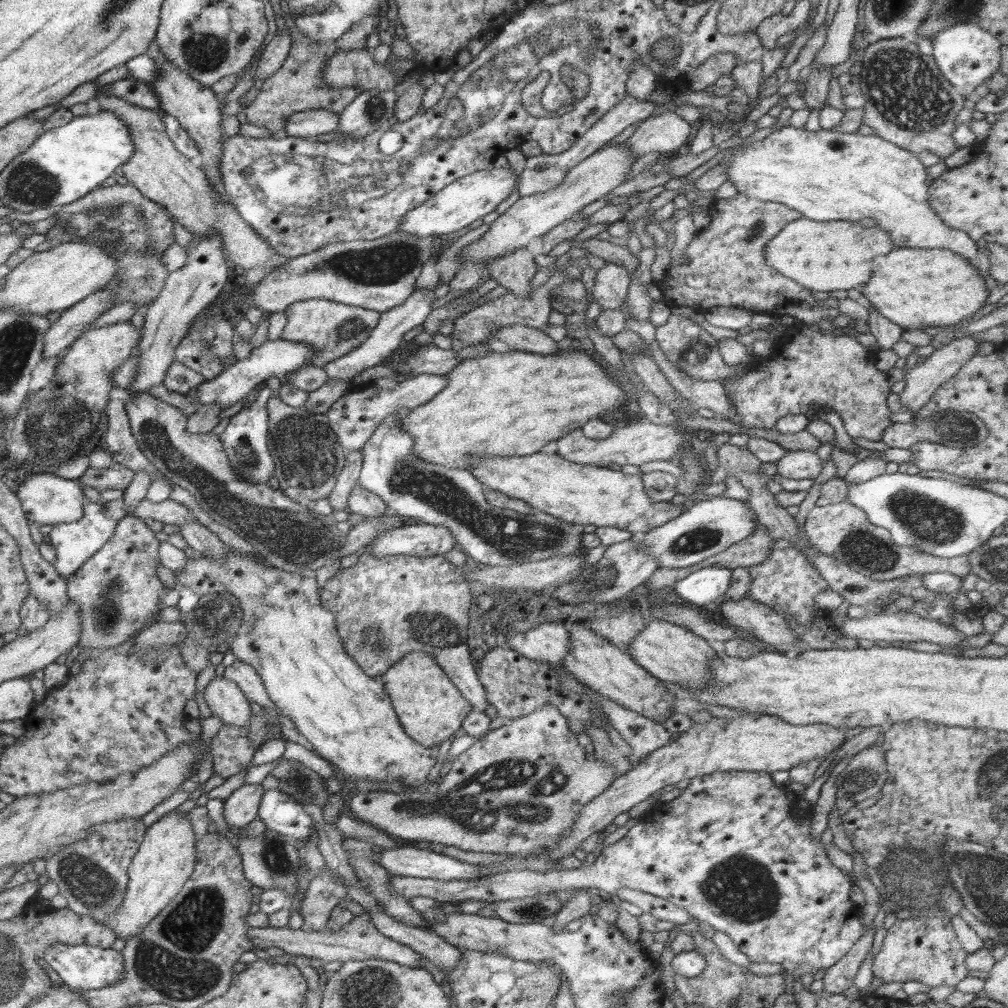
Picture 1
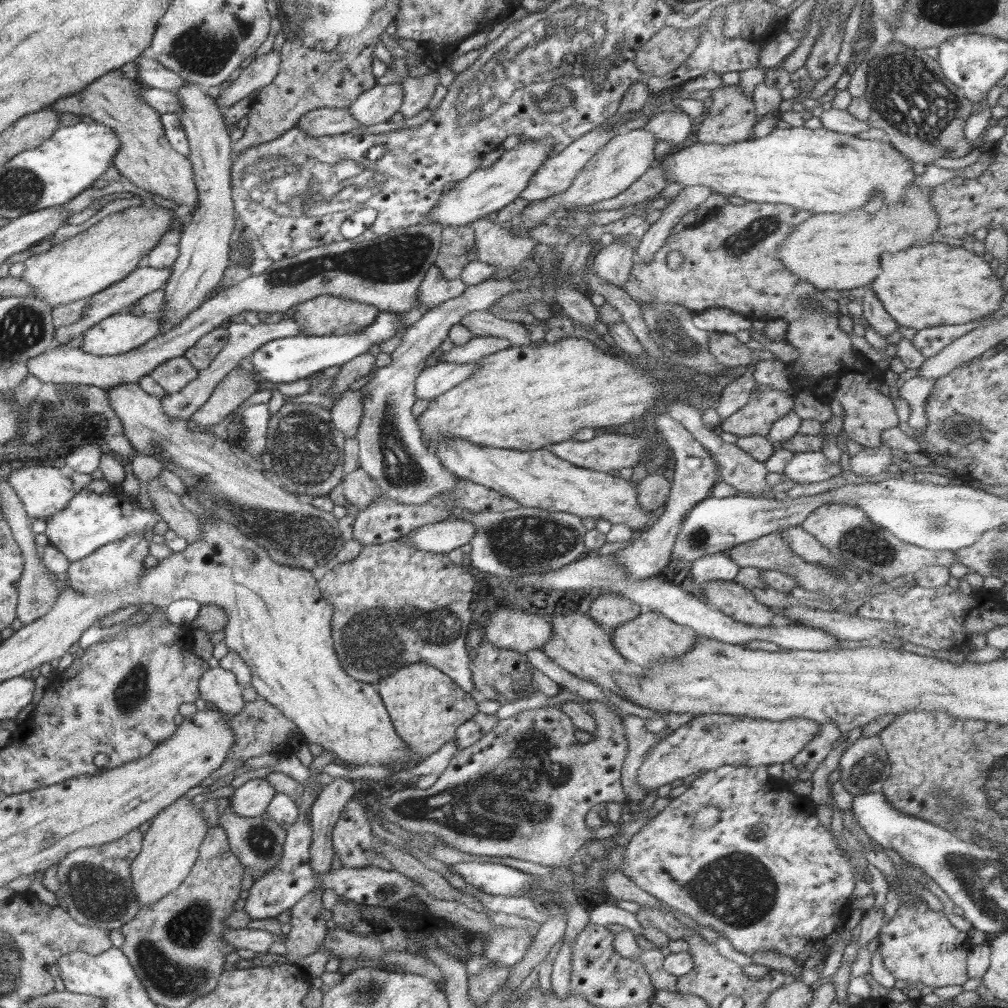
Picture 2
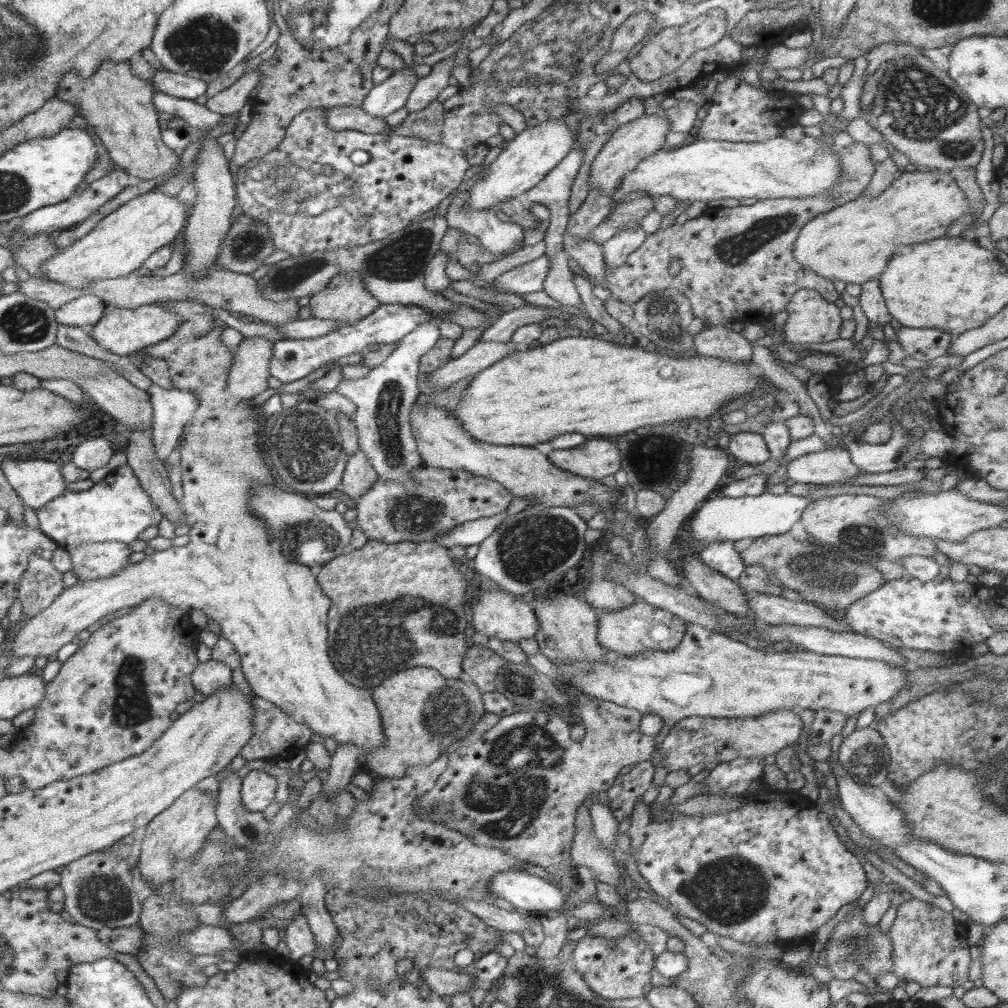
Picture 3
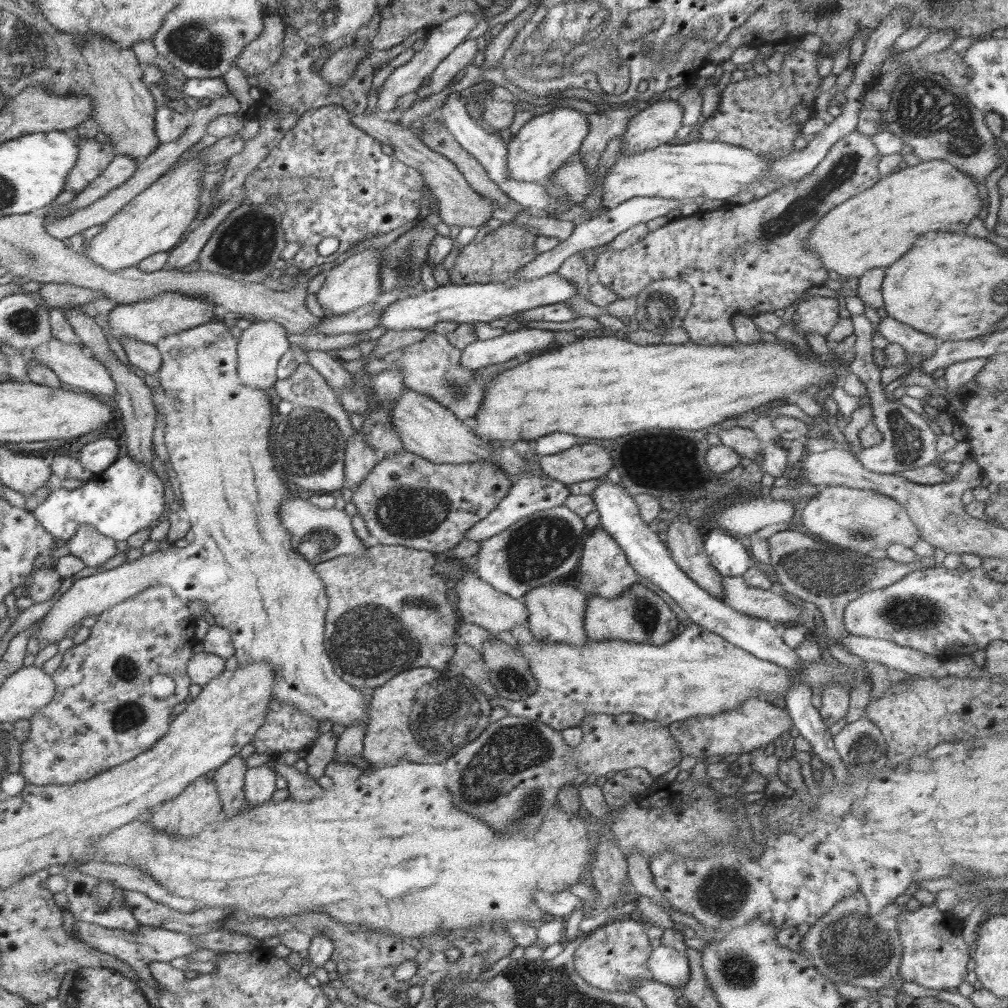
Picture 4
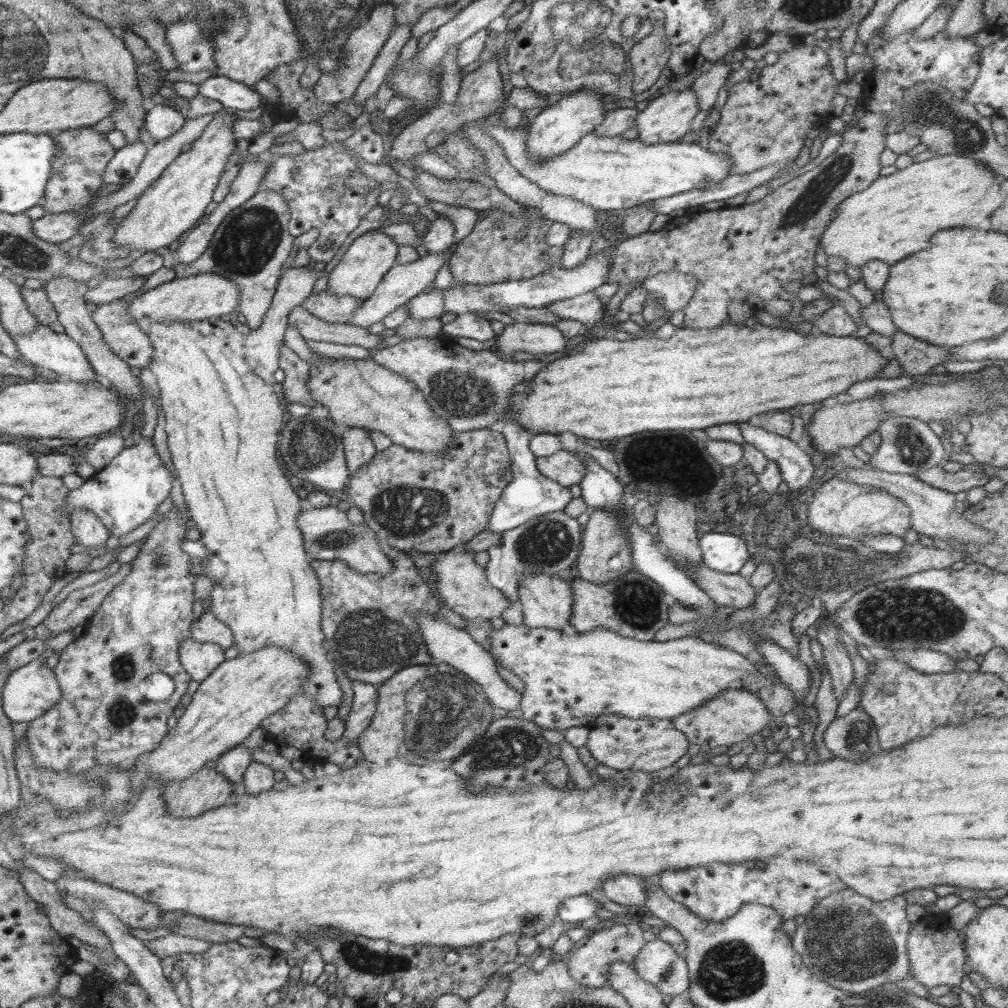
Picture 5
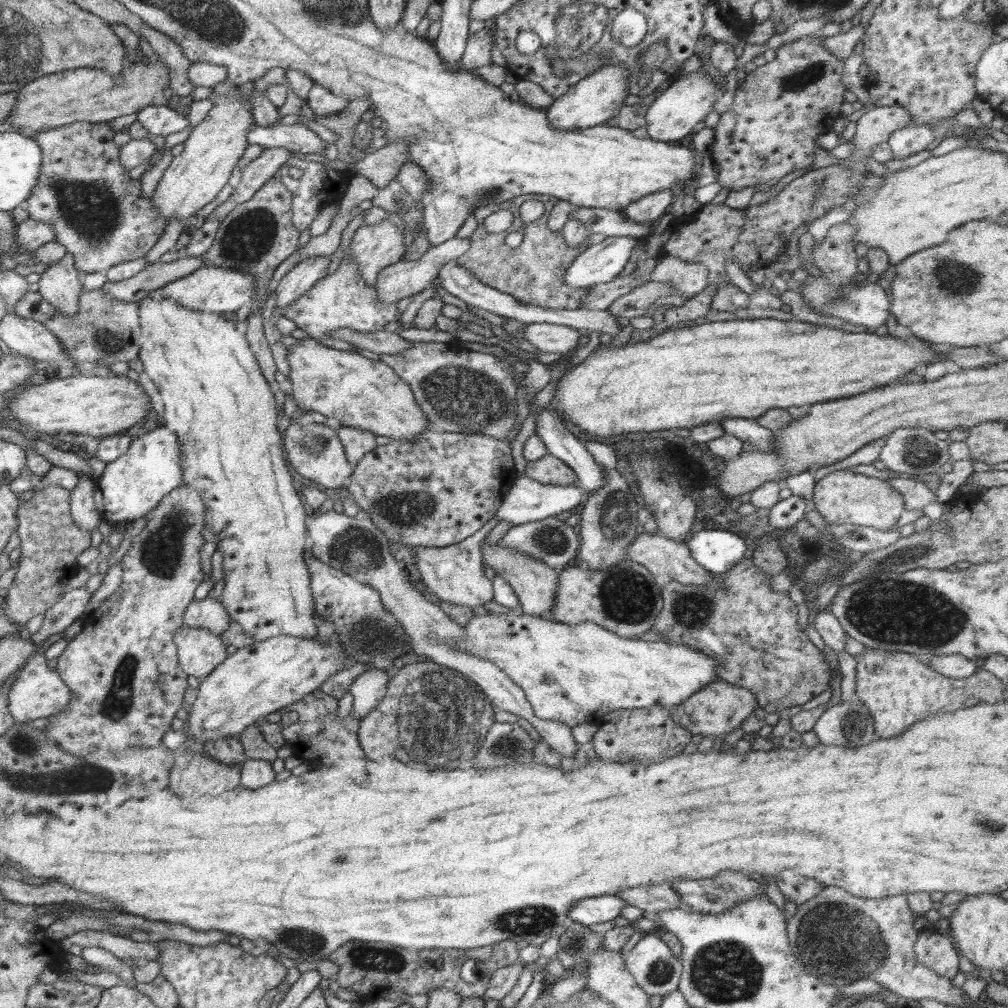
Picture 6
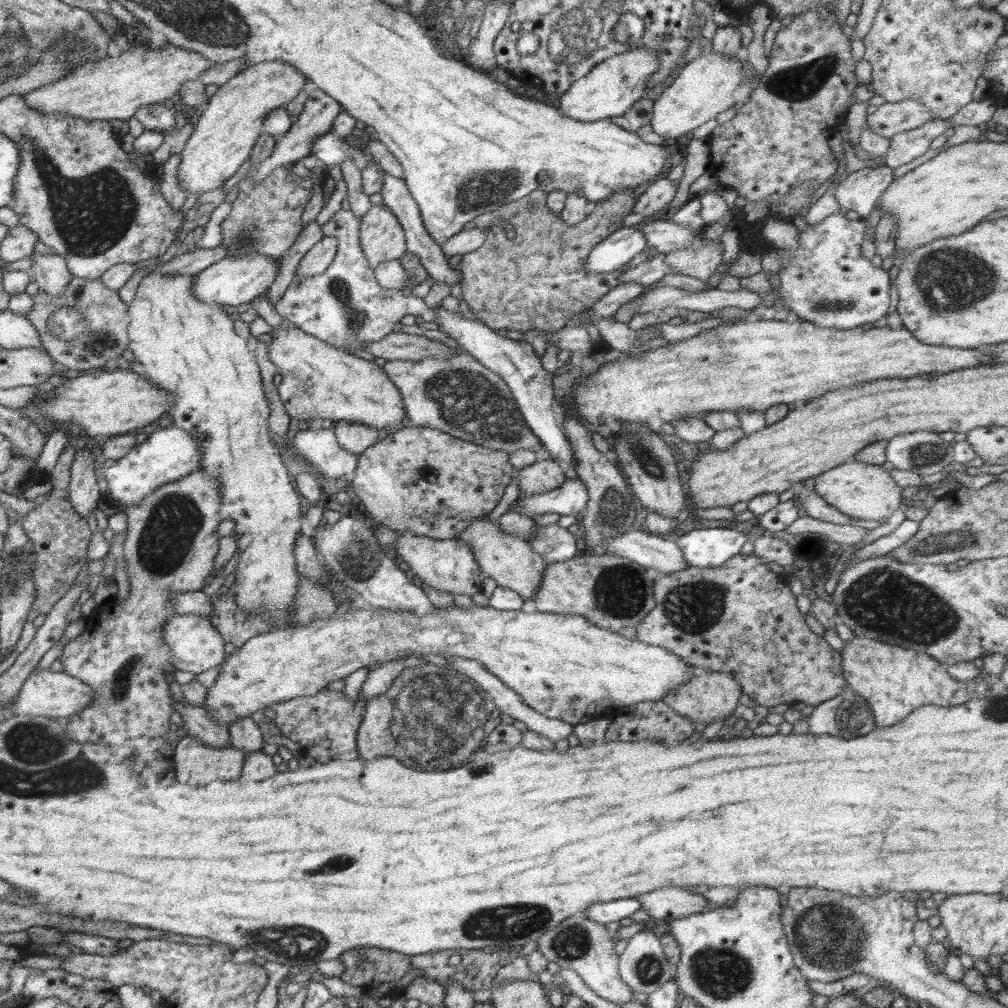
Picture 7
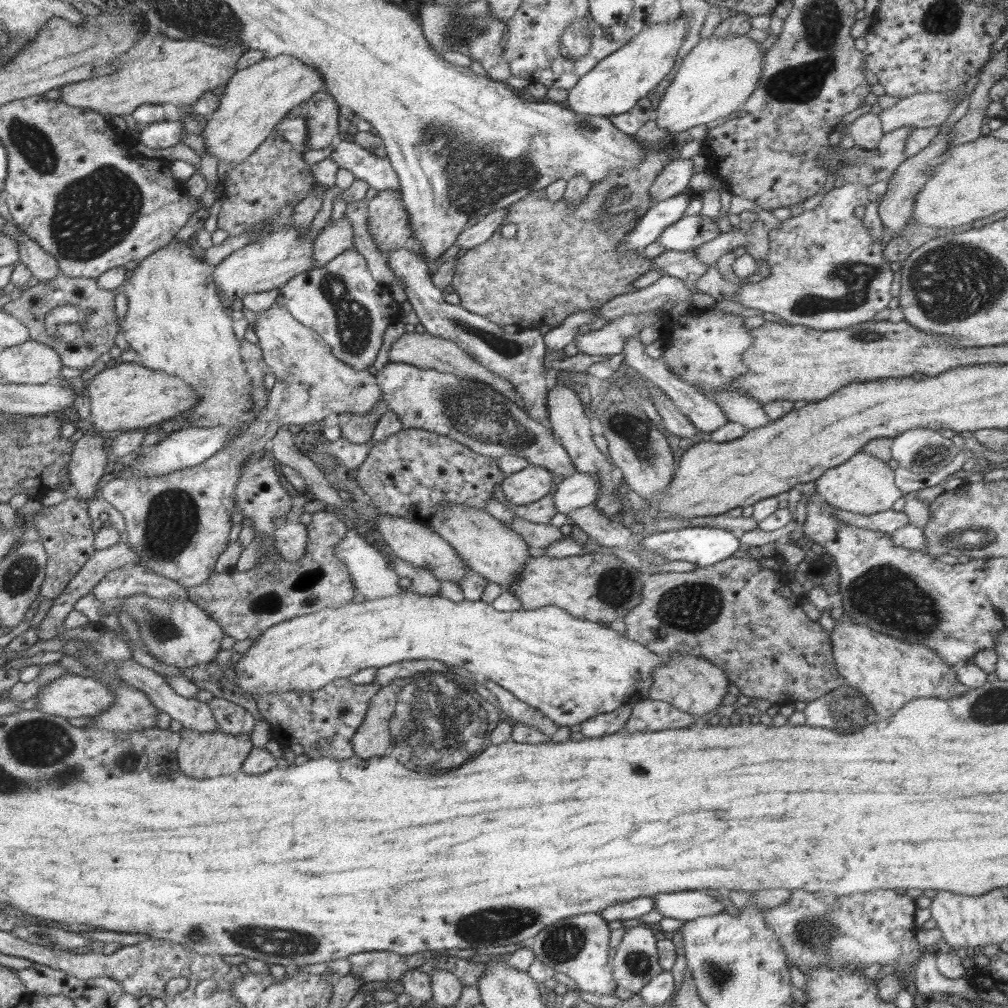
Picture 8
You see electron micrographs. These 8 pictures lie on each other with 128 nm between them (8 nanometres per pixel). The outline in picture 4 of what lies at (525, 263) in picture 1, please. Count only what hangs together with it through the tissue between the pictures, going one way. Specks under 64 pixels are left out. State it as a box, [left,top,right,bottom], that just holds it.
[351,114,496,231]

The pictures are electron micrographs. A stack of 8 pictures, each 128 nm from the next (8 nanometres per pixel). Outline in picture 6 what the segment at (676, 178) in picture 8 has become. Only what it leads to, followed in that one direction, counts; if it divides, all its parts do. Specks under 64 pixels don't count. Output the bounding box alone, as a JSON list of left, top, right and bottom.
[623,189,674,224]

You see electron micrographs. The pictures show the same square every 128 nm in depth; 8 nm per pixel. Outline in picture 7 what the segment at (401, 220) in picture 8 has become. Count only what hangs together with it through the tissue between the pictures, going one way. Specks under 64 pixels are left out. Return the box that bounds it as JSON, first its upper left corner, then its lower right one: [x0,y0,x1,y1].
[359,205,407,270]

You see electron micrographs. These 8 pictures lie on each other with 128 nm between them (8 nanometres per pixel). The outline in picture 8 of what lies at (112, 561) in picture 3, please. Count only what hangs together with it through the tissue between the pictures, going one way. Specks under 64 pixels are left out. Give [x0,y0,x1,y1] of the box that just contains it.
[69,433,107,502]

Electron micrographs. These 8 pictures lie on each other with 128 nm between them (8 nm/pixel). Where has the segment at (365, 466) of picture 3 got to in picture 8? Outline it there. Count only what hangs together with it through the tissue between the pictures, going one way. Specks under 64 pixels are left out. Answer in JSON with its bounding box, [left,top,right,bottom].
[338,399,388,444]

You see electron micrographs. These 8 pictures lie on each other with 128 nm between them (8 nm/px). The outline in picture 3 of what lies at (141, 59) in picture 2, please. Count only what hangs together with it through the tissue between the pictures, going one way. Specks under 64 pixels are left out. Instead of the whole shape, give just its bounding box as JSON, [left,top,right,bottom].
[150,68,207,101]

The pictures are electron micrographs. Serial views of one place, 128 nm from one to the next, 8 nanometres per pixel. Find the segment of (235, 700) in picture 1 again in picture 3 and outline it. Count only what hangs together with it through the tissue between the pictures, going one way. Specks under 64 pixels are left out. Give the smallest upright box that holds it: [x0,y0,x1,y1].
[191,658,233,697]

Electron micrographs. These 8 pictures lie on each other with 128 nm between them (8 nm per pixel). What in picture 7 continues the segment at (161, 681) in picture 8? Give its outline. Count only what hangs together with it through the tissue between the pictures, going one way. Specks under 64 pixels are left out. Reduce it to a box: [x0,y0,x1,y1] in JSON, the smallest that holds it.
[172,701,232,748]

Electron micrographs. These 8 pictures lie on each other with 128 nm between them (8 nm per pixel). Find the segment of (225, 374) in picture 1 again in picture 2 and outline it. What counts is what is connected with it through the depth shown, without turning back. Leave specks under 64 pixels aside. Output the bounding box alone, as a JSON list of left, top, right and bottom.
[249,311,402,382]

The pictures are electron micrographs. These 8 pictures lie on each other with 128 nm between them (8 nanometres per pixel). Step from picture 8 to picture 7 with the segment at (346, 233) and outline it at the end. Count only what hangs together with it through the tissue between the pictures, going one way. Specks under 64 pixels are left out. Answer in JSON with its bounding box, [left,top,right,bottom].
[296,235,336,280]

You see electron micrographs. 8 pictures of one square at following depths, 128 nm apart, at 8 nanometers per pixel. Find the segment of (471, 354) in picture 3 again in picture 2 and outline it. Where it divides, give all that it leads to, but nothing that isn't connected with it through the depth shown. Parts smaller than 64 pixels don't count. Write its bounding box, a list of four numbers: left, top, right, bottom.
[415,362,477,399]

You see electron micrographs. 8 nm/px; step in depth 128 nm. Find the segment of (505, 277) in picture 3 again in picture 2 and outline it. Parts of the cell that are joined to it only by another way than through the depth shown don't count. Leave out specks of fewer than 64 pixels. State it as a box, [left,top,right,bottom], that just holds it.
[355,276,539,505]

